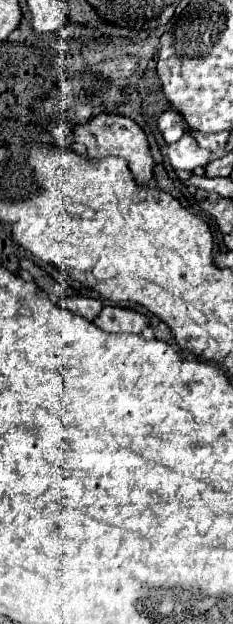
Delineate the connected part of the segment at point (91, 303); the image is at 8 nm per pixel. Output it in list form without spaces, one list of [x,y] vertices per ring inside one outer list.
[[[66,296],[58,304],[72,314],[84,316],[86,320],[94,320],[98,312],[102,310],[102,302],[98,302],[96,298],[88,298],[88,296]]]

